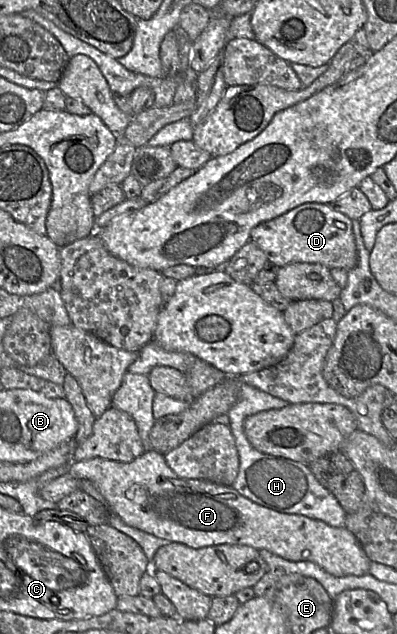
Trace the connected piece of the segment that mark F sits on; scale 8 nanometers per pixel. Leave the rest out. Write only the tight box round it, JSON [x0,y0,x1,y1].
[68,450,371,577]

